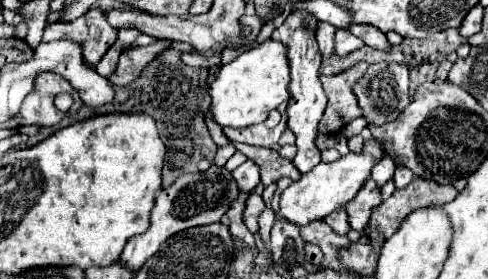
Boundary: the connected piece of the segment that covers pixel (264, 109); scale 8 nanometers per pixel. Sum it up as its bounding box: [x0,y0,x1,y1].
[209,38,289,128]

